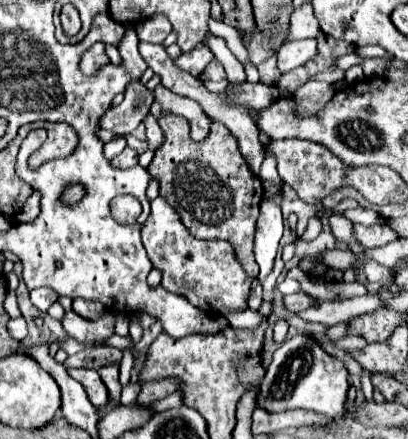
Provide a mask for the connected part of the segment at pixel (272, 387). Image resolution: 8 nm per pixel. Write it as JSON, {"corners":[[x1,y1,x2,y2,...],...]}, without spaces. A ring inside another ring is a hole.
{"corners":[[296,335,276,349,274,359,260,383,256,405,268,413,280,413,288,409,304,409,320,413,332,421,344,415,348,391,348,371,338,359,332,359,322,347,308,335]]}

